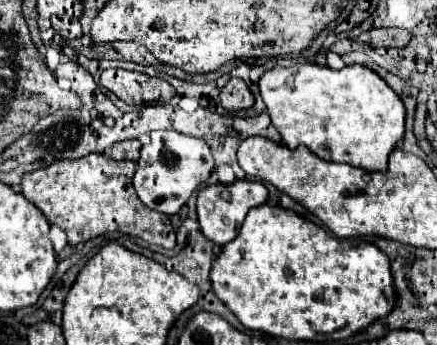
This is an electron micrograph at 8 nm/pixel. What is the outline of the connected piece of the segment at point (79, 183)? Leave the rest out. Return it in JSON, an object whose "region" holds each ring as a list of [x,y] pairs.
{"region":[[[87,154],[77,160],[57,160],[47,168],[35,170],[31,174],[23,176],[23,196],[27,196],[45,216],[49,222],[55,222],[65,234],[67,242],[71,246],[79,242],[87,242],[103,232],[125,232],[125,234],[135,234],[141,240],[147,240],[151,244],[163,246],[163,248],[173,248],[175,246],[175,230],[171,226],[171,220],[155,210],[149,210],[135,194],[133,188],[133,174],[137,166],[135,162],[117,162],[113,158],[107,158],[103,154]]]}

